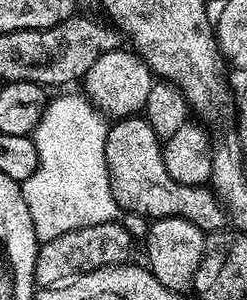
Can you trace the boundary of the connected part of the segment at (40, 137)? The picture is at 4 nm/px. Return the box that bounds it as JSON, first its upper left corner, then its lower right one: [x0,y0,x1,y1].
[21,92,120,243]

